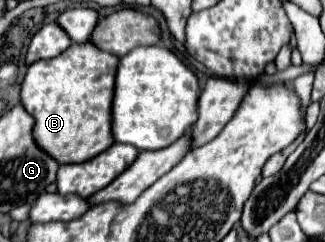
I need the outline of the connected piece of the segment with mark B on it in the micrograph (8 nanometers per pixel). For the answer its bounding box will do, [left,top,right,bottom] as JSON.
[20,43,118,165]

